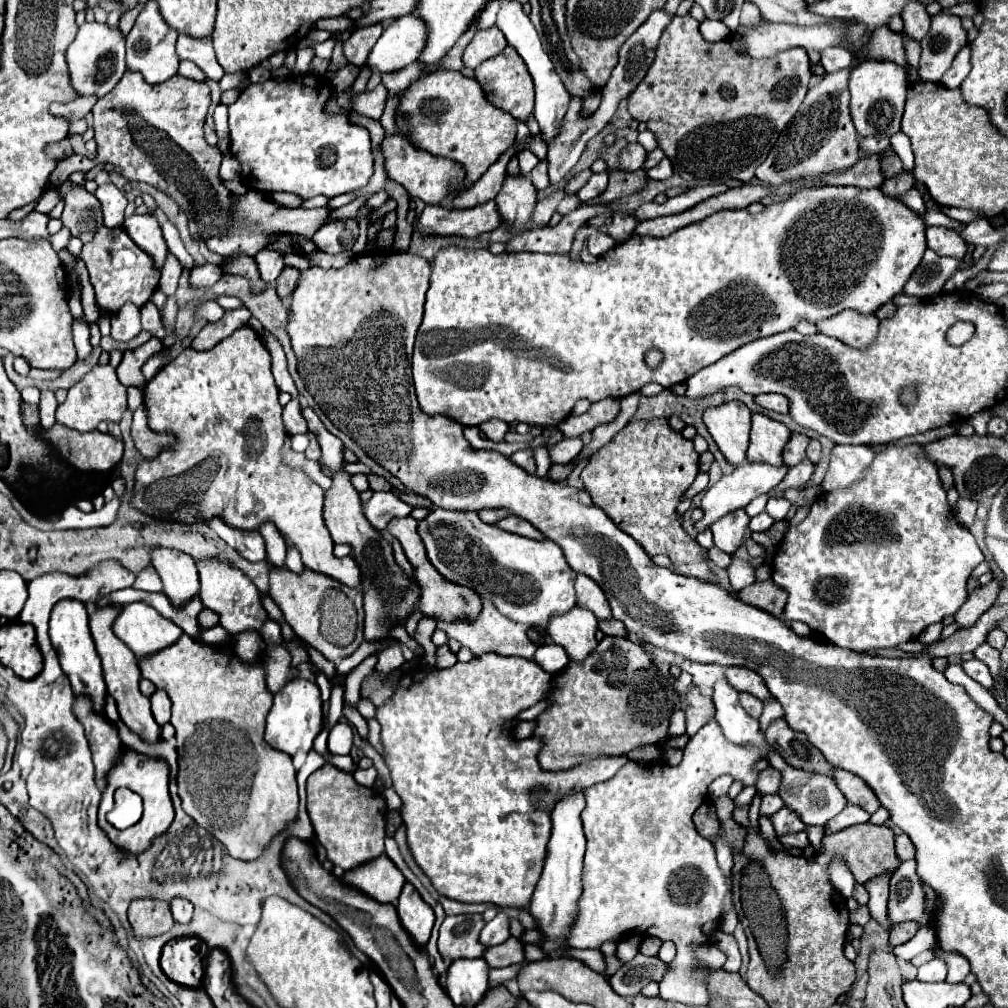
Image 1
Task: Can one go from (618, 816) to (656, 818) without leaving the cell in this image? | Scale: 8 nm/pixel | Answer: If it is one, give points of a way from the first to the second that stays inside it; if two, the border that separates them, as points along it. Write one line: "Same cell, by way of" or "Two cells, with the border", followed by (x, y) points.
Same cell, by way of (637, 810)

